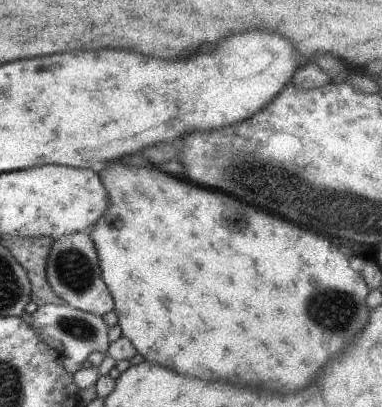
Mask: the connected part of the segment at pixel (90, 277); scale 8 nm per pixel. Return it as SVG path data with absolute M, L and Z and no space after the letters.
M88 230L54 240L48 255L47 281L53 293L69 307L100 316L115 309L113 296L103 281L99 256Z

